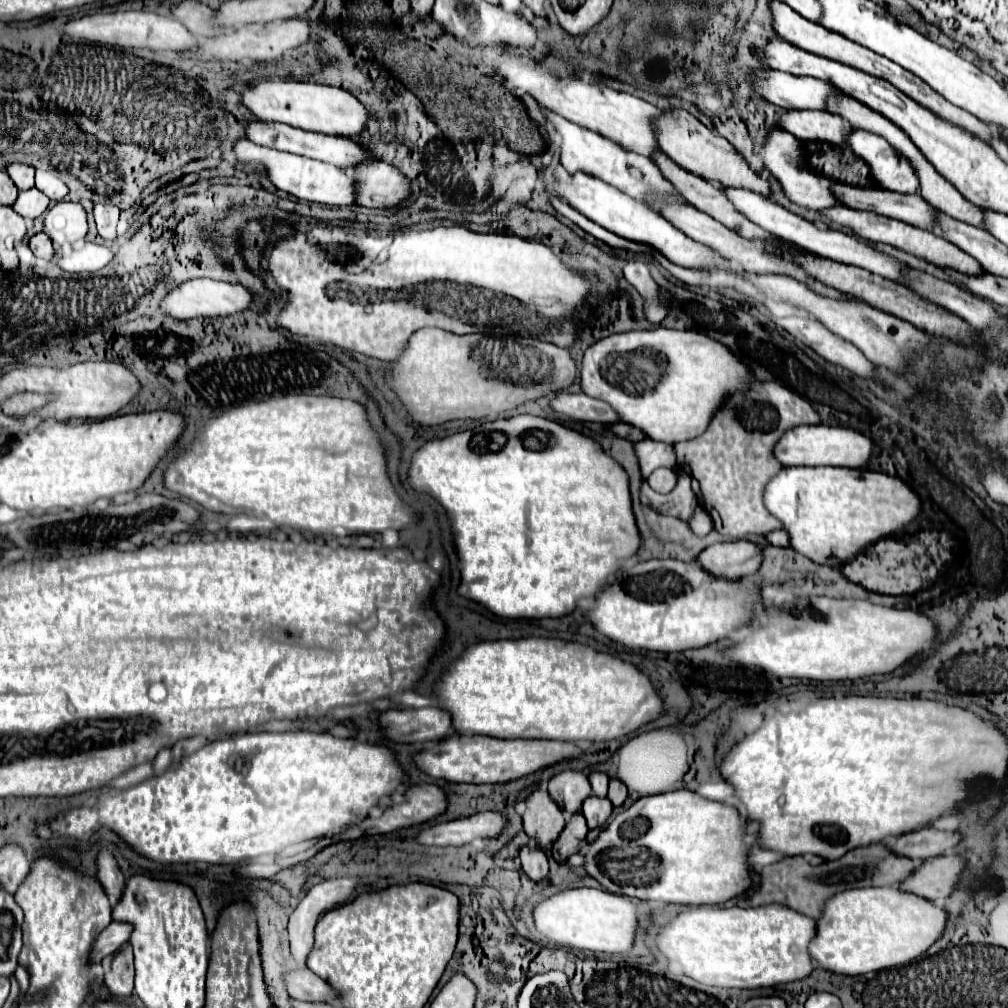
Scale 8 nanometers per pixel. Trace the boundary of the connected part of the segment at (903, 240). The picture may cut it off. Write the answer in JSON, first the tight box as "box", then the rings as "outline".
{"box":[822,207,984,277],"outline":[[[832,207],[832,209],[826,209],[826,211],[822,211],[822,213],[828,215],[832,221],[850,227],[856,235],[860,235],[860,237],[866,239],[866,241],[872,241],[872,243],[888,243],[888,245],[892,245],[892,247],[896,247],[896,249],[902,249],[902,251],[912,253],[912,255],[916,255],[916,257],[920,257],[920,259],[926,259],[926,261],[932,263],[932,265],[948,267],[948,269],[960,271],[960,273],[970,275],[970,277],[984,275],[984,269],[976,263],[976,259],[972,259],[968,253],[964,253],[960,247],[952,245],[952,243],[946,241],[944,237],[934,235],[932,231],[918,229],[918,227],[912,227],[912,225],[908,225],[908,223],[902,223],[902,221],[896,221],[896,219],[890,219],[890,217],[880,217],[880,215],[870,213],[870,211],[856,211],[856,209],[848,209],[848,207]]]}

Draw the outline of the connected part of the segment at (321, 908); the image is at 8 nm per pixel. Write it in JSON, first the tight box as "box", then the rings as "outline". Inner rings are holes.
{"box":[288,877,360,967],"outline":[[[344,877],[344,879],[326,879],[314,885],[306,897],[298,903],[294,913],[290,915],[288,933],[290,933],[290,951],[300,967],[306,967],[306,957],[312,951],[314,927],[320,913],[334,909],[350,899],[352,889],[360,883],[360,877]]]}

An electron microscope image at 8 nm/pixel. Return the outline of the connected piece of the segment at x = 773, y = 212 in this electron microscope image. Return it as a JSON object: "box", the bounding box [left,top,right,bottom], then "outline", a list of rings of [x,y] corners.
{"box":[720,187,906,283],"outline":[[[720,187],[728,199],[736,205],[738,211],[742,211],[748,219],[752,219],[756,225],[764,227],[766,231],[806,249],[806,251],[812,251],[816,255],[824,255],[826,259],[836,259],[838,263],[848,263],[848,265],[856,265],[856,267],[862,267],[866,271],[872,271],[876,275],[884,275],[886,279],[892,279],[892,281],[898,281],[900,283],[900,267],[906,265],[902,261],[898,261],[896,257],[888,255],[888,253],[882,253],[866,243],[862,243],[858,237],[854,235],[848,235],[848,233],[842,233],[842,231],[834,231],[834,229],[828,229],[828,231],[820,231],[814,223],[786,211],[784,207],[764,199],[762,195],[758,193],[752,193],[752,191],[746,191],[746,189],[728,189],[728,187]]]}

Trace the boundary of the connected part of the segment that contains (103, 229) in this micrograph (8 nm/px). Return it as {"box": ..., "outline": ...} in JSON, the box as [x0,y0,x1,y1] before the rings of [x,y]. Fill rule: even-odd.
{"box":[94,203,120,239],"outline":[[[96,203],[94,205],[94,219],[98,225],[98,233],[102,239],[116,239],[116,223],[118,223],[120,209],[108,203]]]}

